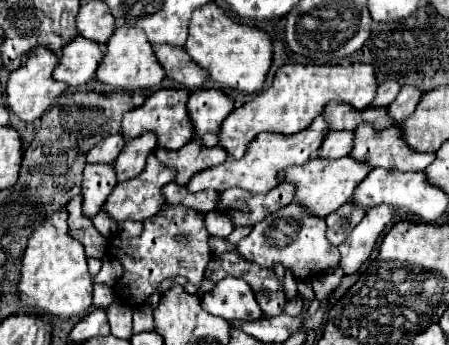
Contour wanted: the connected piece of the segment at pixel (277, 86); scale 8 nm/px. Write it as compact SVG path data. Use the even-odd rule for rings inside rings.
M285 64L275 72L273 84L257 94L247 104L235 108L219 128L219 146L229 154L229 158L239 160L247 144L261 132L275 132L275 134L297 134L305 130L323 110L325 104L339 100L355 110L367 108L375 98L375 72L369 64L349 64L349 66L301 66L301 64Z

